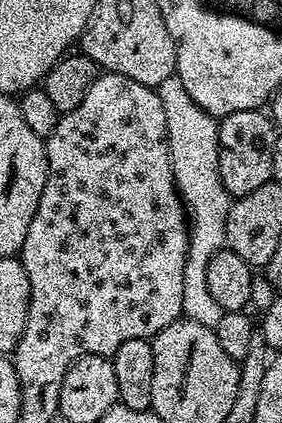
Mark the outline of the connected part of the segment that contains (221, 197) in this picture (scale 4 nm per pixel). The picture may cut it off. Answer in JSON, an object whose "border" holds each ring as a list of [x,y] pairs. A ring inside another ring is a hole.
{"border":[[[176,74],[156,89],[159,102],[163,102],[163,118],[167,118],[173,181],[177,183],[177,192],[187,209],[189,222],[189,253],[183,270],[183,316],[186,320],[199,322],[199,326],[216,329],[222,310],[219,302],[211,298],[211,290],[207,290],[207,262],[225,247],[225,227],[231,203],[229,192],[219,178],[218,121],[187,94]]]}

